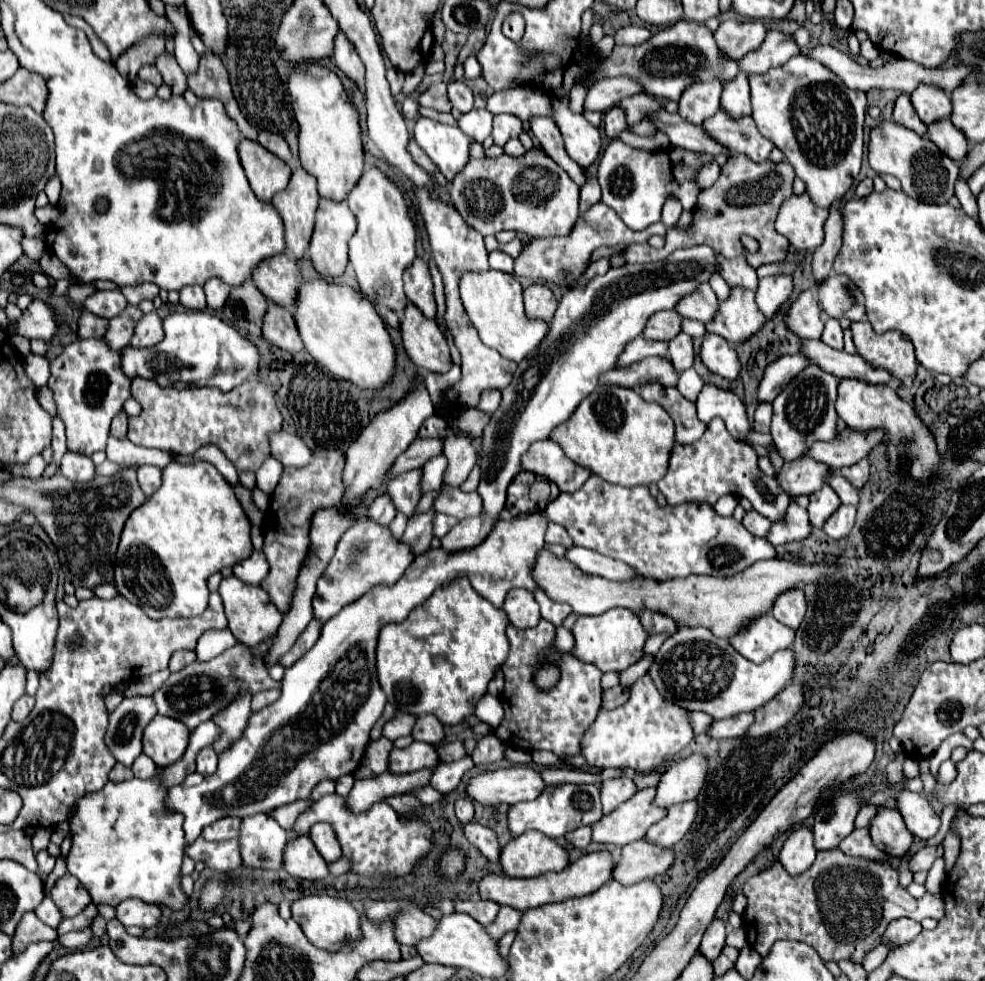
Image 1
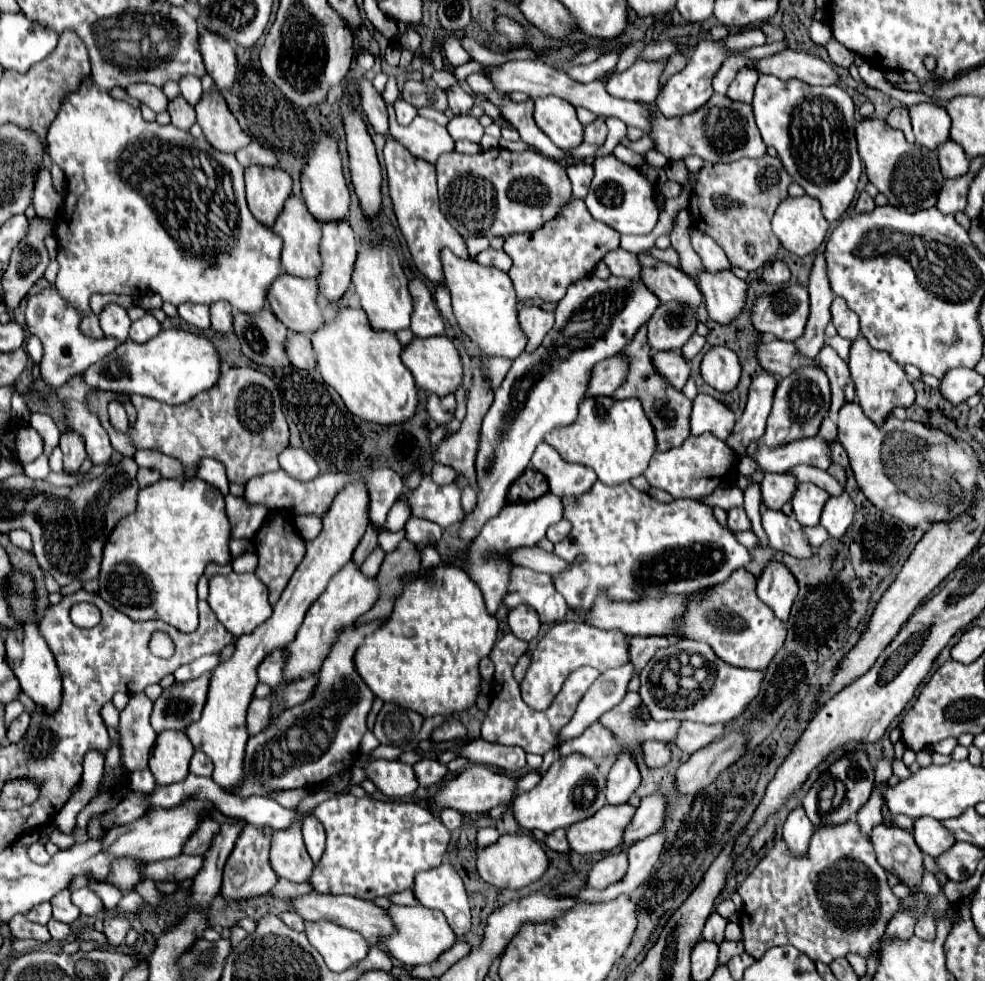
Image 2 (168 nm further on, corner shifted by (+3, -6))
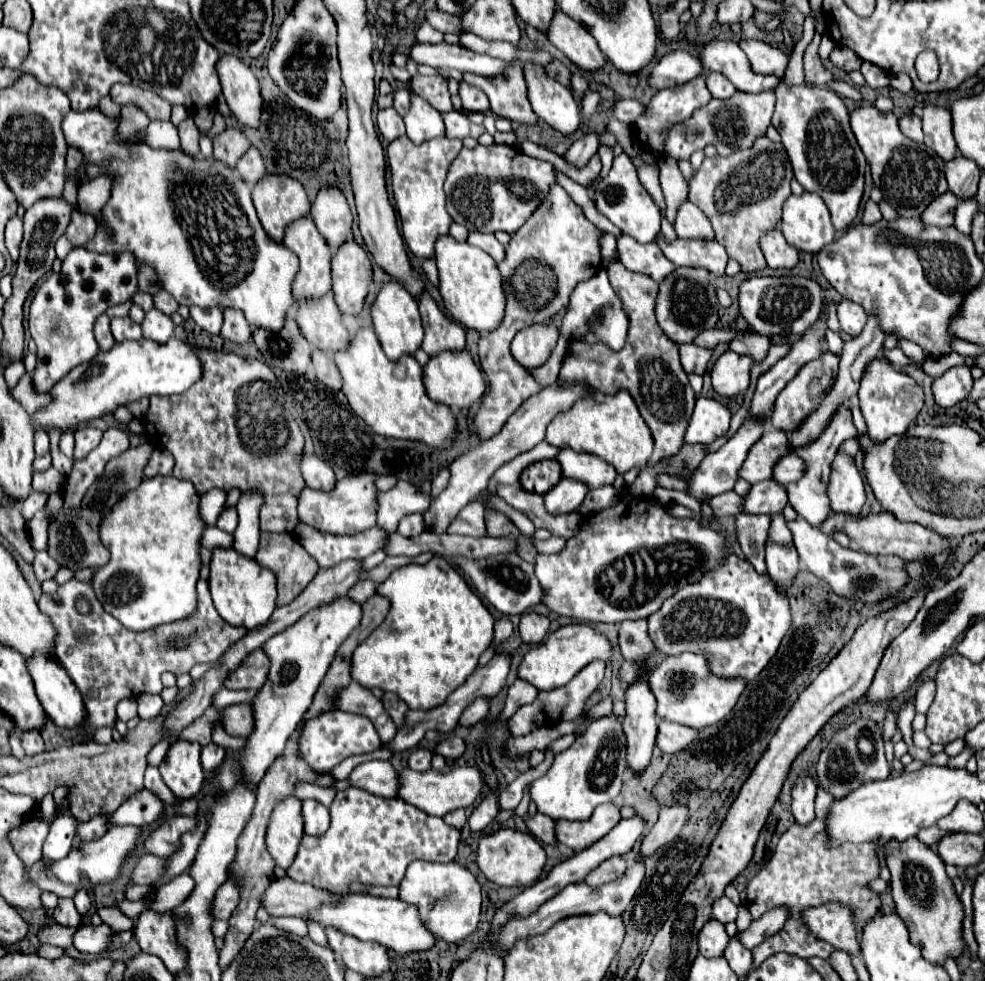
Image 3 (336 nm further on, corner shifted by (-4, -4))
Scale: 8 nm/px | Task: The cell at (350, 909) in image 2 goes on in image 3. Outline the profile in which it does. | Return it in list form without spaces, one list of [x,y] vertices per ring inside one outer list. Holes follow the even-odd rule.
[[[283,877],[273,879],[259,903],[271,919],[283,915],[299,917],[319,907],[319,903],[331,903],[331,895],[325,889],[317,889],[307,883],[295,883],[293,879]]]

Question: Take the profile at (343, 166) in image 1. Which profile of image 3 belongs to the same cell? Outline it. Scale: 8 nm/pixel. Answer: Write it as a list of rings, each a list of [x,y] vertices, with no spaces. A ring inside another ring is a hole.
[[[339,189],[319,191],[311,207],[311,217],[333,251],[351,239],[353,215]]]

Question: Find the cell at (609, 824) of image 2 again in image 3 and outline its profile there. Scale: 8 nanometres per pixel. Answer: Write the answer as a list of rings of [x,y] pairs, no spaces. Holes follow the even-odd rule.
[[[605,803],[603,807],[597,807],[587,821],[555,821],[555,839],[573,851],[581,851],[607,835],[619,819],[619,807]]]

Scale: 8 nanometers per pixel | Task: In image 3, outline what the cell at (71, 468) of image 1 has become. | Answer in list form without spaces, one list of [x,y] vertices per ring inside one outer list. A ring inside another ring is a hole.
[[[81,427],[75,431],[75,459],[83,459],[93,447],[99,445],[103,431],[97,427]]]

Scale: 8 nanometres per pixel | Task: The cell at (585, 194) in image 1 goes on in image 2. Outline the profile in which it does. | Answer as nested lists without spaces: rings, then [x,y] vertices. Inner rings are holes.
[[[578,163],[578,165],[572,165],[566,169],[570,181],[572,181],[572,193],[576,199],[582,199],[588,195],[588,185],[594,177],[594,171],[592,171],[592,165],[588,163]]]

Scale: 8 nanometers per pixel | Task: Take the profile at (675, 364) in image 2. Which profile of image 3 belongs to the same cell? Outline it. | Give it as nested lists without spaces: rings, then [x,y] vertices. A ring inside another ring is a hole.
[[[685,343],[679,347],[679,351],[681,351],[681,365],[683,365],[685,373],[703,375],[707,371],[713,349],[705,349],[705,347],[699,347],[695,343]]]

